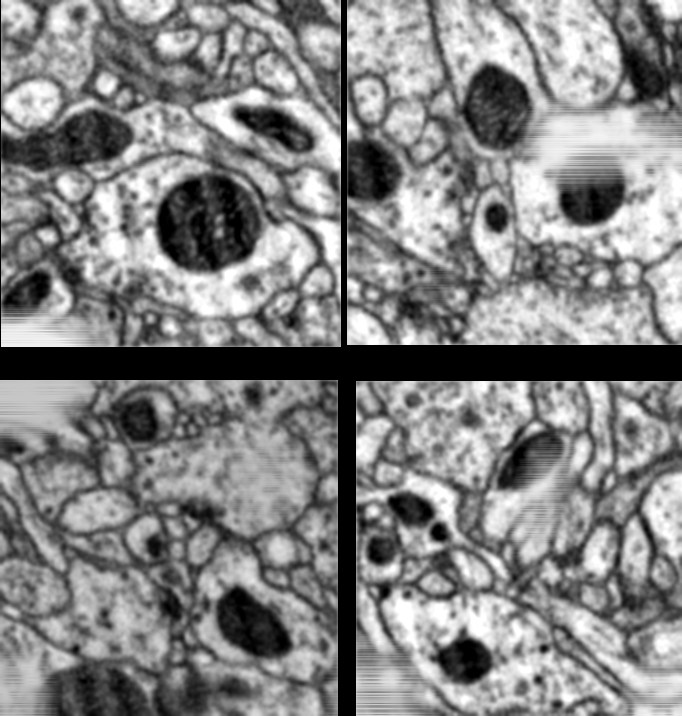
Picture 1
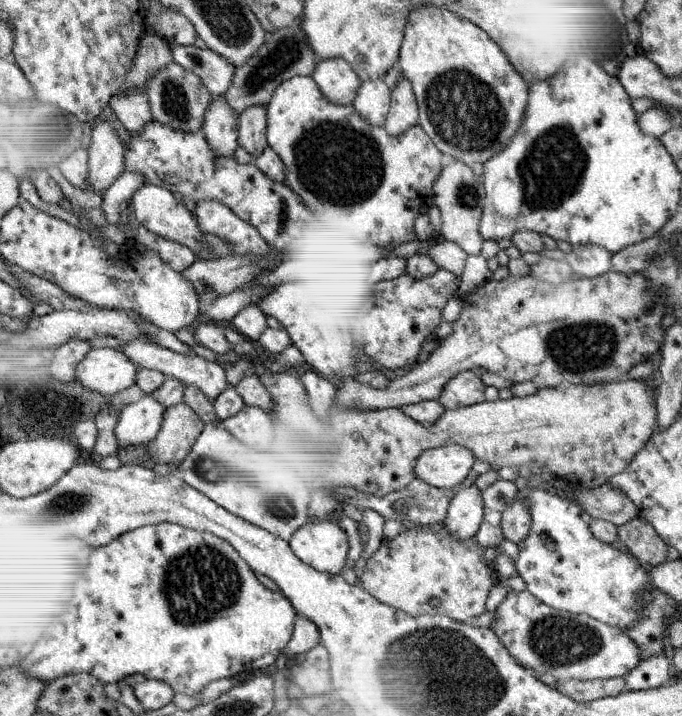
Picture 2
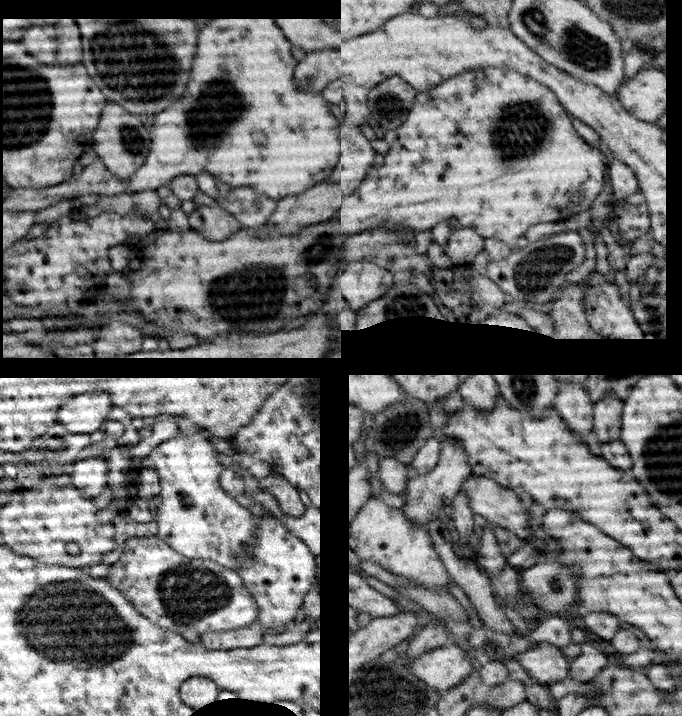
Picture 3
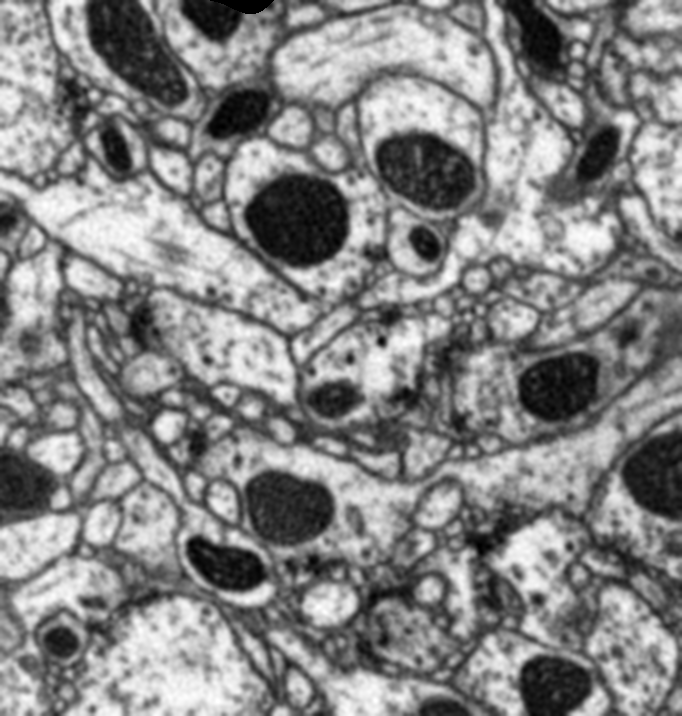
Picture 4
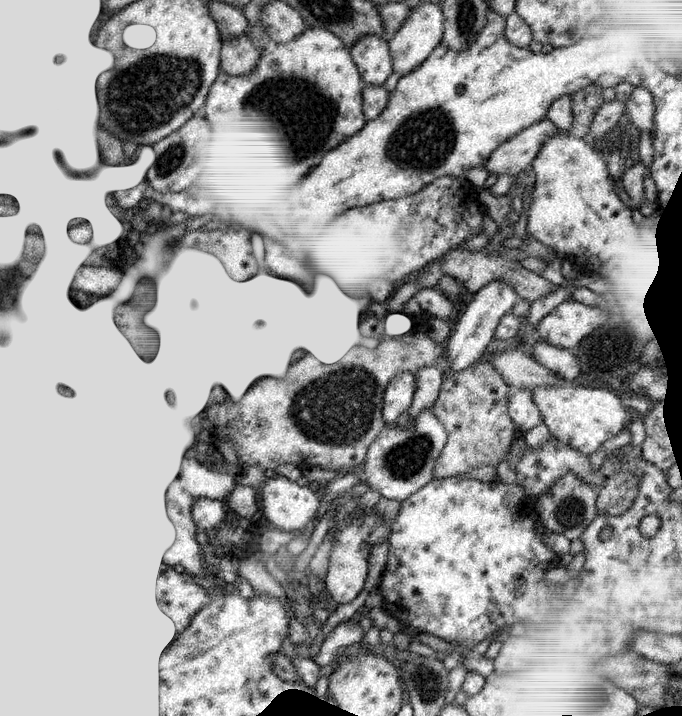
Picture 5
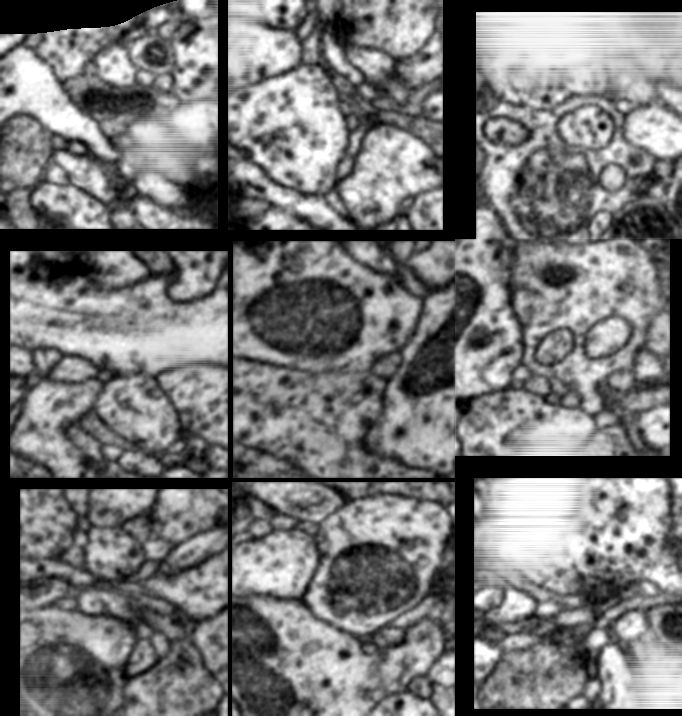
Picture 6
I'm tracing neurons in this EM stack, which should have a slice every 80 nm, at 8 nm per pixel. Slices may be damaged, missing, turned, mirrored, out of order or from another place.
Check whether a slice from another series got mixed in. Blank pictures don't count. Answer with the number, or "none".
6

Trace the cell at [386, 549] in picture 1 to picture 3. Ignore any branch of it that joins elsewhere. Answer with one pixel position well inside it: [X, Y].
[356, 486]

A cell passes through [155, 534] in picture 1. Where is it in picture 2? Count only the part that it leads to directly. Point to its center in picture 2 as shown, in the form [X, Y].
[467, 510]

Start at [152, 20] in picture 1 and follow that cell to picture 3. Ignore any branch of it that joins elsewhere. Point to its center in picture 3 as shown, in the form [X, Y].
[446, 667]

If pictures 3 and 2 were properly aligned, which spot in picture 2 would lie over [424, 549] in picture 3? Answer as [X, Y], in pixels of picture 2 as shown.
[75, 254]

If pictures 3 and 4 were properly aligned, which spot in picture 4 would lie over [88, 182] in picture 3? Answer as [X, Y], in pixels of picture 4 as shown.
[386, 290]

